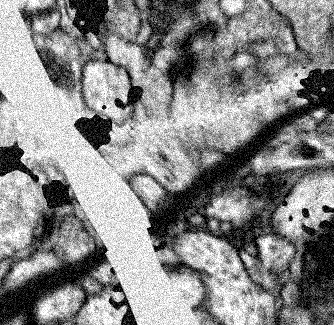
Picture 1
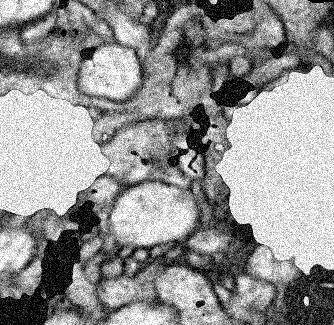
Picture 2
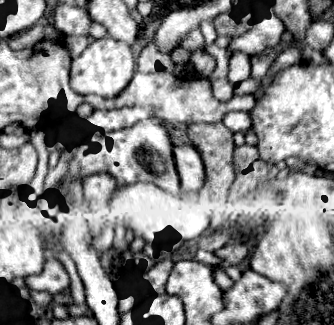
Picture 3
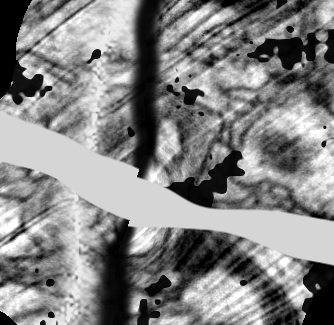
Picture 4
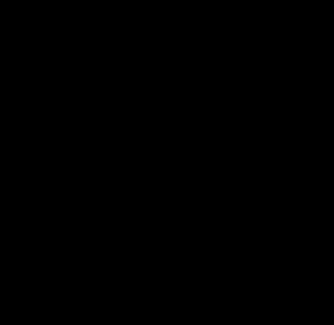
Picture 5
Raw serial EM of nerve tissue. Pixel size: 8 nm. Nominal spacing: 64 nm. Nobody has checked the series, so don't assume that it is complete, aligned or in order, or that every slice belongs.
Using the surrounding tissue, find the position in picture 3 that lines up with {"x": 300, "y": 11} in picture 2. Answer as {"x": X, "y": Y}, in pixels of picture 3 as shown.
{"x": 299, "y": 6}

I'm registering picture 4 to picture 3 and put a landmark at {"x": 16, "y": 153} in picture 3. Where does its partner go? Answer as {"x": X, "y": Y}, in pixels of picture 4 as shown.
{"x": 78, "y": 88}

